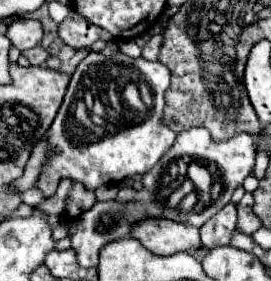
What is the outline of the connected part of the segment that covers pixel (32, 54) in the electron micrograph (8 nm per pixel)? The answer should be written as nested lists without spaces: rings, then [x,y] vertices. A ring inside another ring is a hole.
[[[37,46],[37,48],[31,48],[31,50],[25,50],[23,52],[27,58],[29,58],[29,62],[31,64],[45,64],[45,60],[49,58],[49,54],[47,54],[47,50],[45,48],[41,48],[41,46]]]

